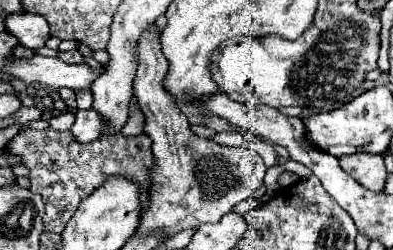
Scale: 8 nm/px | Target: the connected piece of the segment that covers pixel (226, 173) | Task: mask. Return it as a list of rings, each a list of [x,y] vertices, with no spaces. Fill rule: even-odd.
[[[148,26],[138,38],[138,72],[134,78],[134,94],[138,106],[146,116],[144,134],[152,138],[154,152],[154,190],[150,206],[140,218],[138,232],[146,234],[152,230],[164,230],[176,234],[186,228],[198,228],[206,222],[218,222],[236,204],[256,194],[264,184],[266,164],[260,154],[248,148],[230,148],[196,136],[190,130],[190,122],[182,110],[172,102],[170,94],[162,88],[162,80],[168,70],[168,62],[160,52],[158,26]]]

